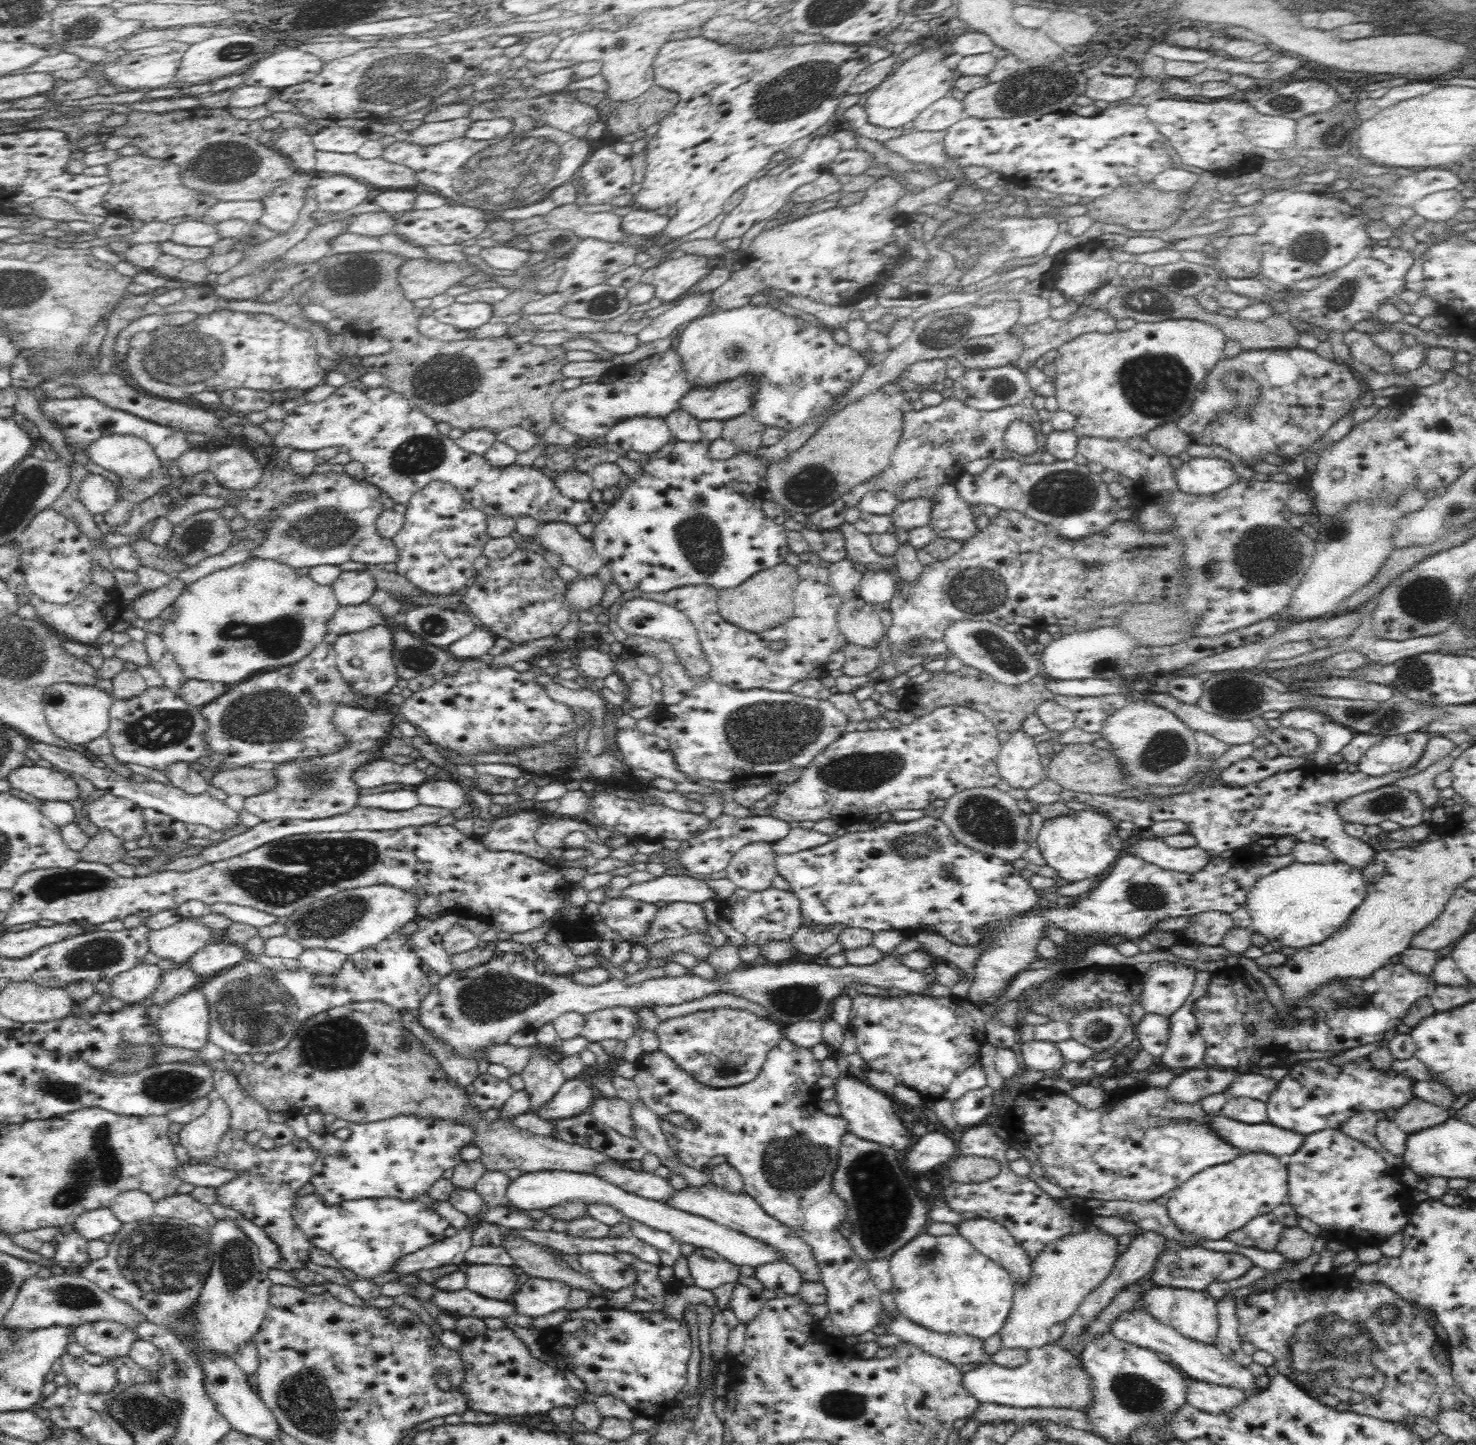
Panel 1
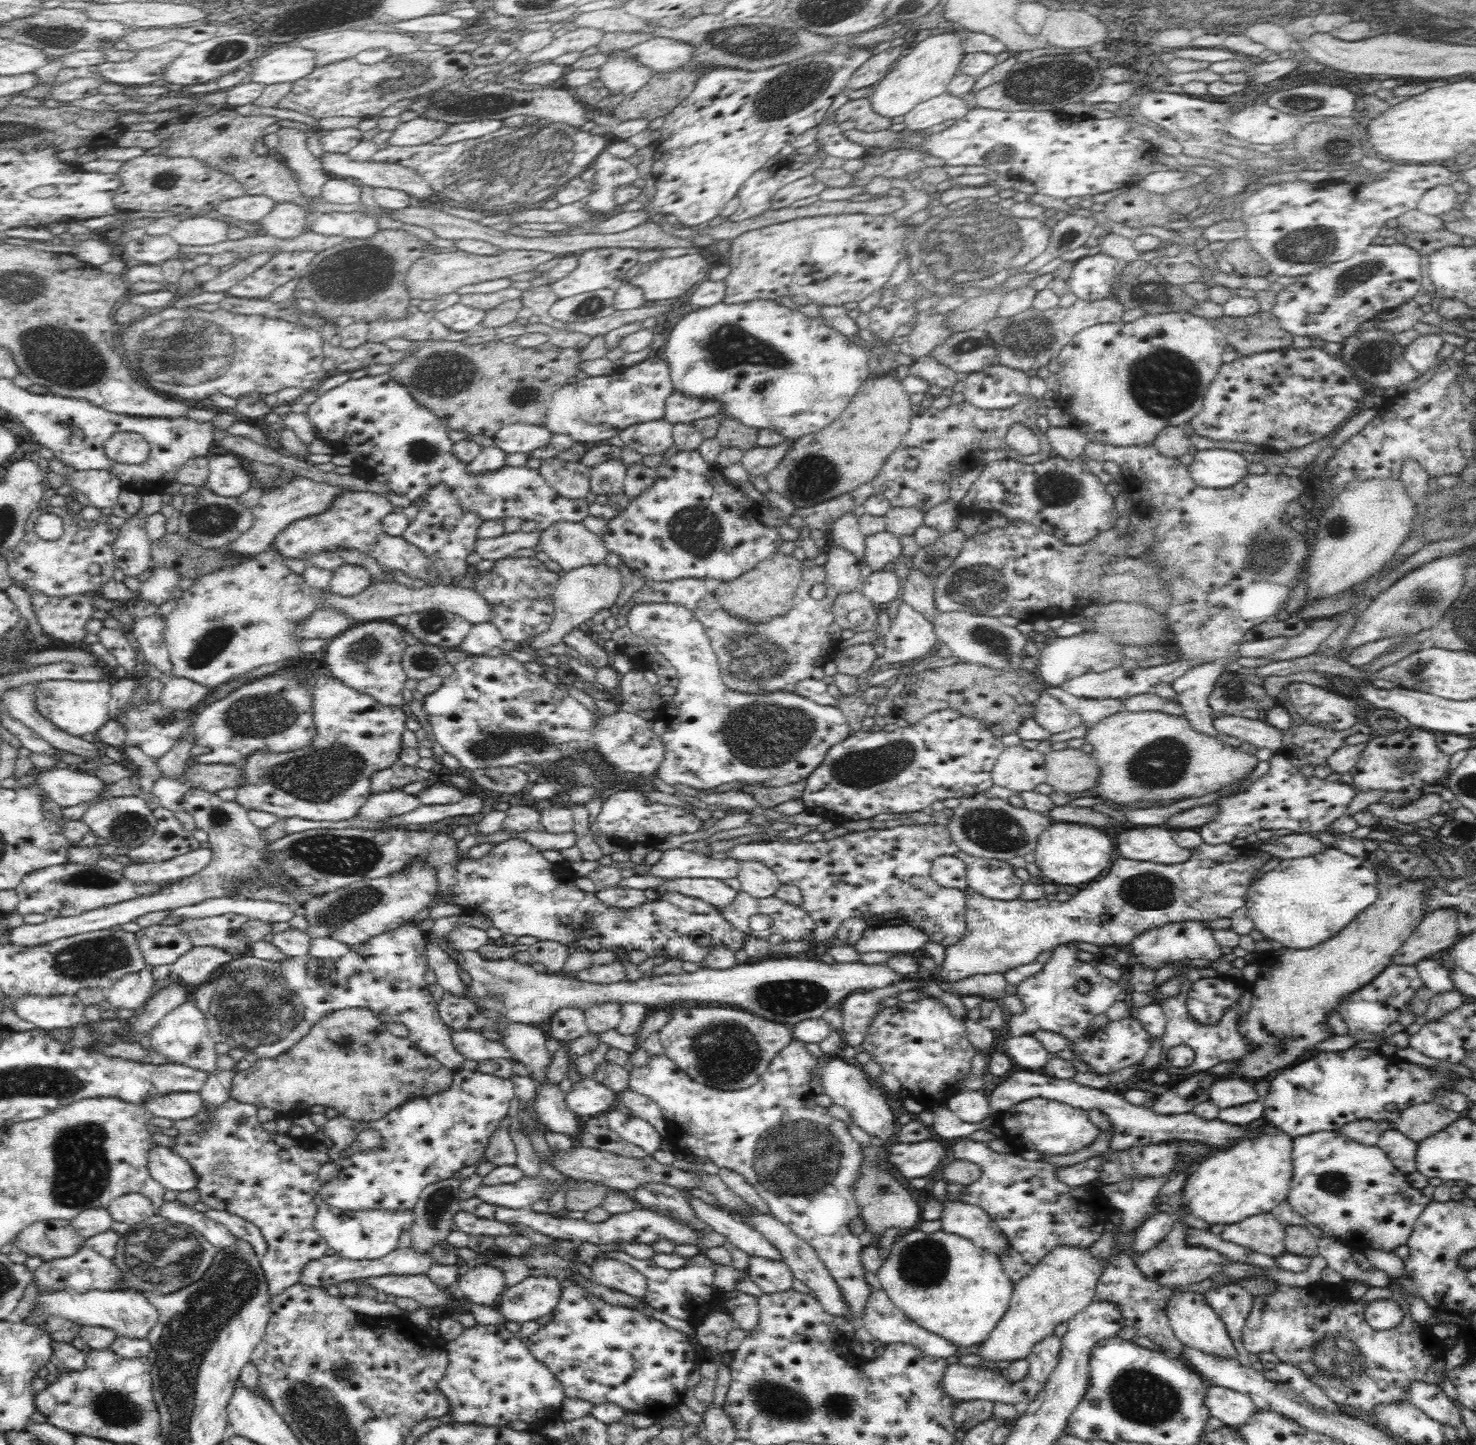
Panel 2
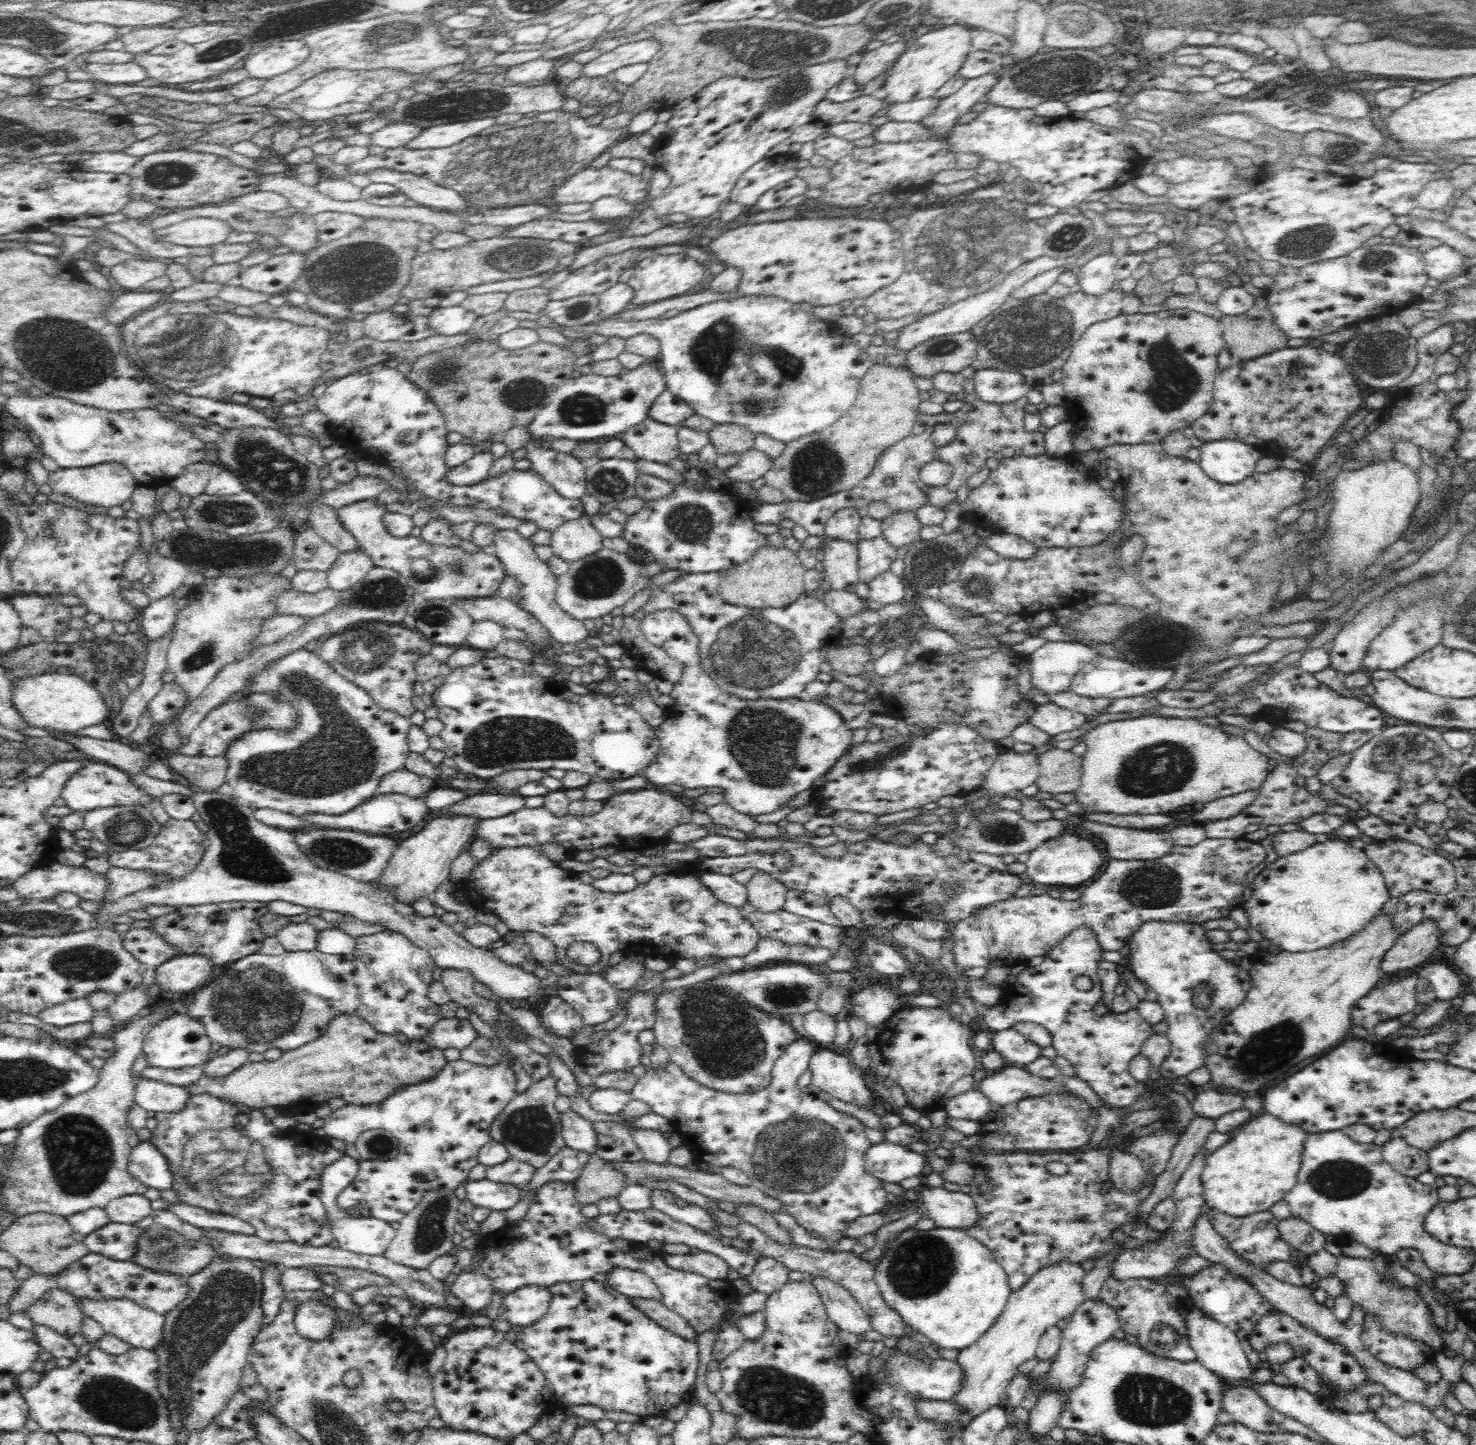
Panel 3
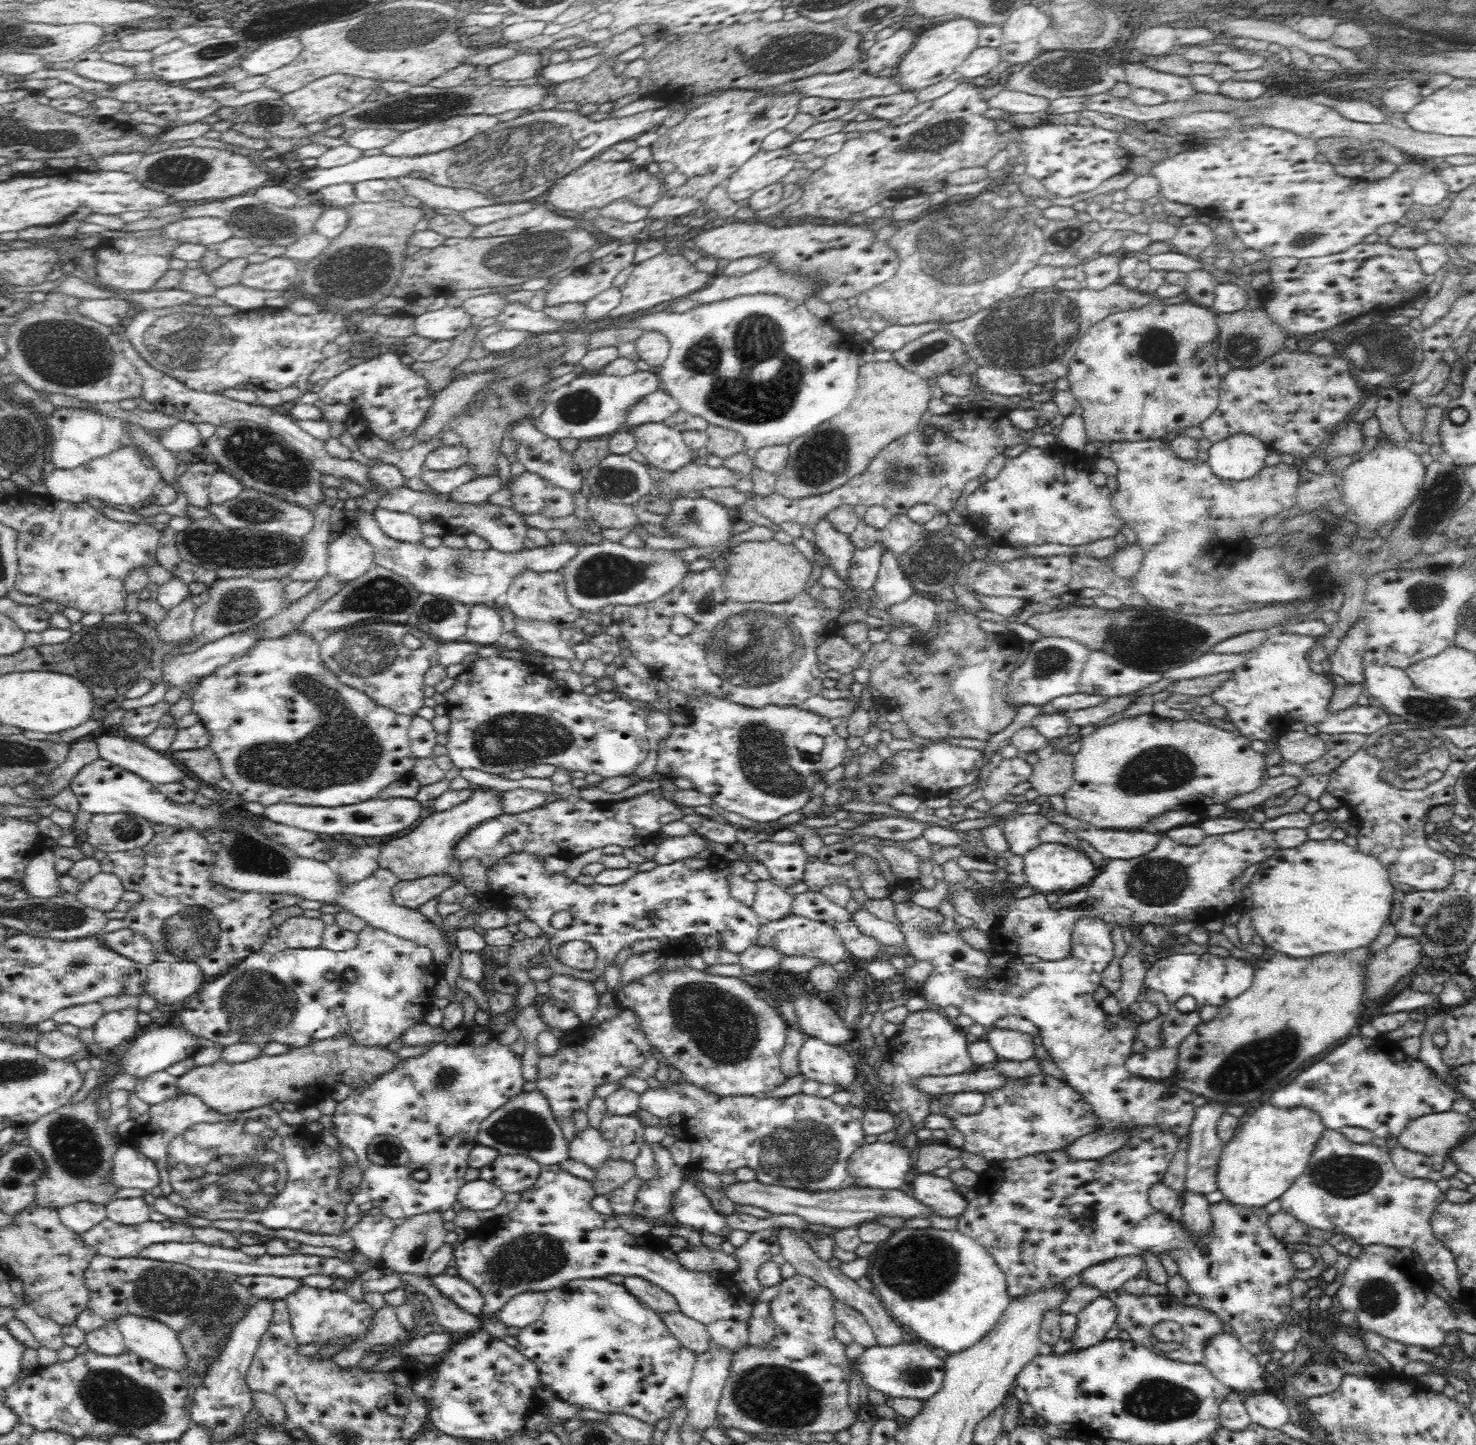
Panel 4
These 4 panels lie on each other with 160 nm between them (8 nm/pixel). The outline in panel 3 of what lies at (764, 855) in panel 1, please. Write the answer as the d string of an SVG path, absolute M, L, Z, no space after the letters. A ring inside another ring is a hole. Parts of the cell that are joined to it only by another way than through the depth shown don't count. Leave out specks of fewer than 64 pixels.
M758 871L745 884L747 902L758 908L760 912L774 912L783 908L787 888L776 879L775 874Z

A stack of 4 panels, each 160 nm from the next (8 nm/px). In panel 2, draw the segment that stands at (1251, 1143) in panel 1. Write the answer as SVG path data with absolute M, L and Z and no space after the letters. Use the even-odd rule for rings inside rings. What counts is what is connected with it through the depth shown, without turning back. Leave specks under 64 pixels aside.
M1021 1070L1015 1072L1004 1082L1000 1083L992 1092L989 1098L989 1105L992 1112L999 1113L1000 1110L1008 1110L1011 1106L1028 1100L1030 1098L1042 1097L1048 1100L1057 1100L1064 1104L1070 1104L1074 1108L1082 1108L1085 1111L1090 1108L1099 1108L1104 1114L1108 1115L1111 1123L1116 1127L1109 1149L1101 1156L1089 1158L1083 1162L1076 1163L1072 1166L1058 1168L1054 1175L1058 1181L1070 1186L1081 1187L1083 1184L1093 1182L1102 1170L1102 1160L1110 1158L1111 1154L1122 1148L1130 1148L1136 1144L1160 1144L1167 1141L1195 1141L1206 1143L1216 1151L1225 1151L1232 1145L1246 1140L1256 1140L1264 1136L1264 1128L1249 1129L1244 1126L1236 1126L1224 1122L1219 1118L1206 1120L1200 1118L1194 1112L1182 1112L1182 1114L1158 1114L1148 1105L1134 1105L1124 1099L1122 1094L1111 1089L1095 1089L1086 1085L1081 1085L1072 1080L1060 1080L1048 1075L1042 1074L1041 1071Z

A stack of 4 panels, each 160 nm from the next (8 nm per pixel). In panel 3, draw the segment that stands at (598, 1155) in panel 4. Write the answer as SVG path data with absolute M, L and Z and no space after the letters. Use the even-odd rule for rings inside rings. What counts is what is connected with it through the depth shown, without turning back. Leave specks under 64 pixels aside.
M571 1108L560 1112L559 1117L565 1144L574 1150L594 1155L597 1139L593 1122L582 1117Z

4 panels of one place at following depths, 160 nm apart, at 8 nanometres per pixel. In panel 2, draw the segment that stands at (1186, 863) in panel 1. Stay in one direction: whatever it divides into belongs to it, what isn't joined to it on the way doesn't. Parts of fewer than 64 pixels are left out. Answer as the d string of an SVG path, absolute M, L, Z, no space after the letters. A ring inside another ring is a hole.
M1146 826L1118 836L1118 854L1122 858L1158 864L1180 864L1191 858L1191 849L1180 848L1164 828Z

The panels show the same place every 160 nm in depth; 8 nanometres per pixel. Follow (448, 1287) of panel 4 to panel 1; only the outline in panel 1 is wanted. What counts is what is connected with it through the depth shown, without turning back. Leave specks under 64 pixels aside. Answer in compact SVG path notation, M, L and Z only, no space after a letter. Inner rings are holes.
M473 1264L466 1272L467 1289L494 1300L507 1300L517 1291L518 1275L500 1265Z

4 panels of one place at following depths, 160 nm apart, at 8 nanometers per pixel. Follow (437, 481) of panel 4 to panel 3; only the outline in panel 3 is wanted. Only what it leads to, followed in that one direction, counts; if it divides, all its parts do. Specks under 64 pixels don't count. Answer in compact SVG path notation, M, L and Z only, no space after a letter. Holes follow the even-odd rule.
M478 450L477 453L461 464L455 466L449 470L447 474L446 482L453 484L454 486L470 485L482 482L486 479L494 464L494 455L489 450Z

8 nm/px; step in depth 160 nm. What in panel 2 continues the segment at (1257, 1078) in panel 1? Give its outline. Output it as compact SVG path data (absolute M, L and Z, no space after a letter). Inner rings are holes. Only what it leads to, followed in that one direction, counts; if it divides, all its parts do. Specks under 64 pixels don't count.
M1235 1076L1232 1079L1216 1081L1210 1089L1208 1098L1218 1108L1230 1108L1230 1106L1248 1104L1260 1100L1254 1088L1255 1083L1252 1081Z

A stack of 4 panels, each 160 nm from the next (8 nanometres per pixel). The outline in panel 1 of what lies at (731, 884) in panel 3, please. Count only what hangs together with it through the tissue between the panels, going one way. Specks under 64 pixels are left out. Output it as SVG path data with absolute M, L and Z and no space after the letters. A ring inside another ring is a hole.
M672 872L645 882L632 883L621 891L620 897L648 904L656 904L661 900L700 904L714 898L714 892L700 877Z

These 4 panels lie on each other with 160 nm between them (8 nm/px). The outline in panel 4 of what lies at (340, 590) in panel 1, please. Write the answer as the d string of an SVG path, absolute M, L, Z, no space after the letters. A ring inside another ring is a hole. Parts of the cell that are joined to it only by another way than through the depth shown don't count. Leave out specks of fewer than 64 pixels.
M340 533L328 546L327 575L344 585L364 576L376 560L372 546L364 538Z

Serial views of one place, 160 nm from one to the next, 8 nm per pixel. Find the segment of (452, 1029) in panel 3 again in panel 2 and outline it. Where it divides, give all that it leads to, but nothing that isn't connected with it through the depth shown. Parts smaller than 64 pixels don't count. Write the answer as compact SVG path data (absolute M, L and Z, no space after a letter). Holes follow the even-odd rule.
M472 1030L452 1032L453 1044L460 1055L467 1060L486 1062L486 1060L506 1060L516 1064L514 1055L504 1047L500 1040L490 1040Z

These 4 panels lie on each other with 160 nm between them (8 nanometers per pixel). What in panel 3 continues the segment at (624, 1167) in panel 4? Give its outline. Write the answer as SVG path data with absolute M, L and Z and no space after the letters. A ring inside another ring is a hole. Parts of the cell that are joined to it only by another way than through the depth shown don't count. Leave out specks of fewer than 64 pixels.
M594 1154L589 1156L584 1170L572 1182L572 1186L576 1201L583 1207L587 1204L596 1205L605 1198L616 1197L626 1184L620 1171Z

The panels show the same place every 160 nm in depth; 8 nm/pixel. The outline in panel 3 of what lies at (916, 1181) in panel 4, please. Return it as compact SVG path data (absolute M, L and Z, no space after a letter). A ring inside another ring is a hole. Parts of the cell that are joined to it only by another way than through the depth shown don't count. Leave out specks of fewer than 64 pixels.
M927 1186L921 1187L915 1196L921 1197L924 1201L924 1209L927 1217L932 1218L935 1226L938 1228L951 1228L956 1230L968 1230L979 1221L979 1212L976 1203L968 1193L951 1192L944 1187L929 1188Z

